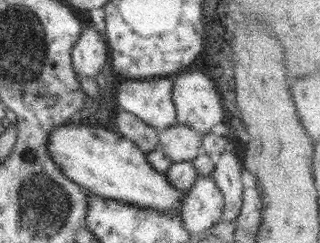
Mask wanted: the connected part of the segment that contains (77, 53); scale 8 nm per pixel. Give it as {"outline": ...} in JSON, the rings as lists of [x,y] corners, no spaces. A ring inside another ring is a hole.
{"outline":[[[84,26],[78,41],[72,47],[71,59],[76,76],[95,78],[102,71],[106,60],[109,60],[108,45],[94,26]]]}

